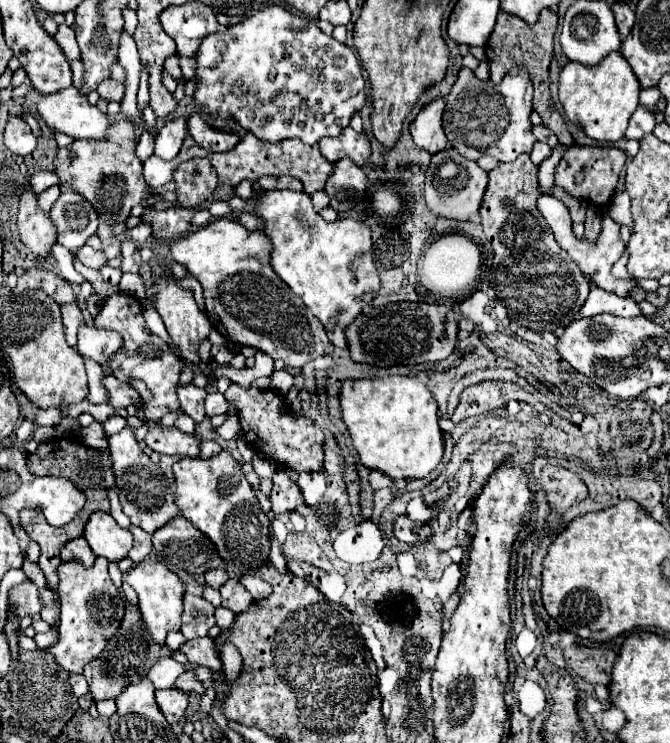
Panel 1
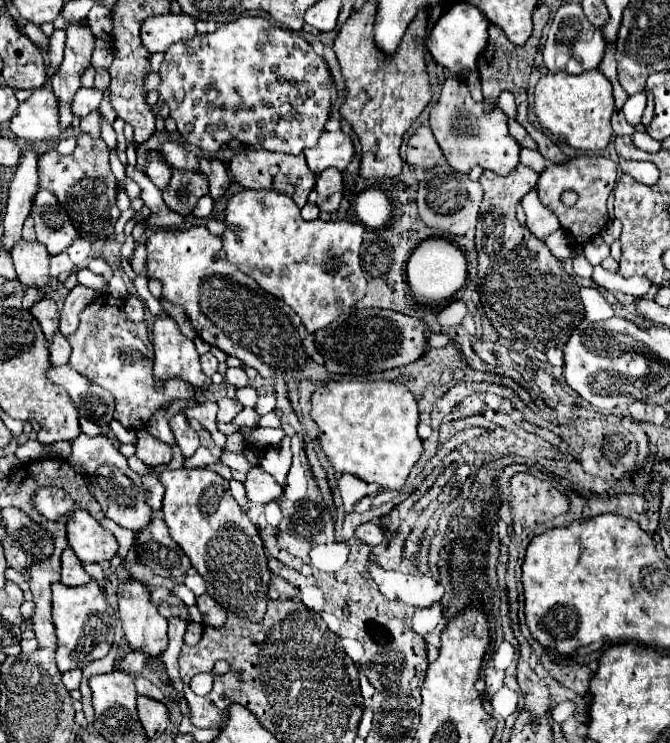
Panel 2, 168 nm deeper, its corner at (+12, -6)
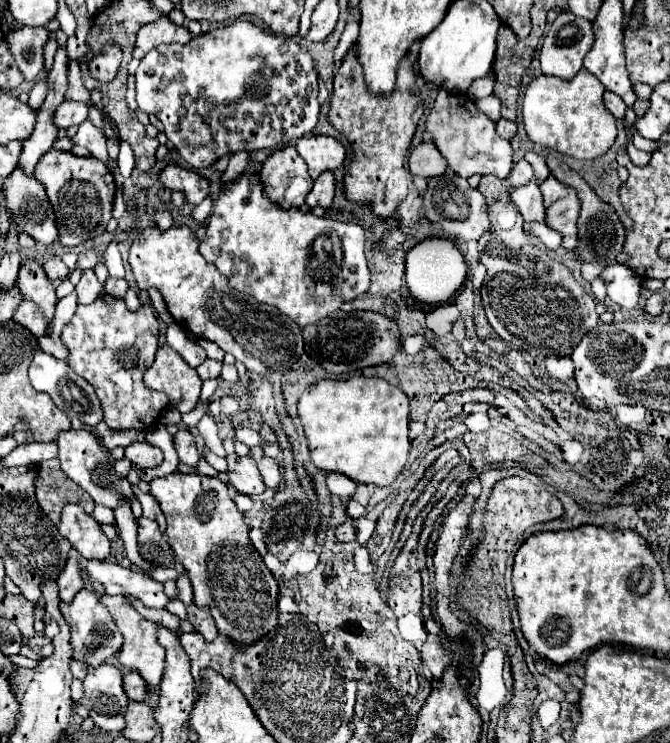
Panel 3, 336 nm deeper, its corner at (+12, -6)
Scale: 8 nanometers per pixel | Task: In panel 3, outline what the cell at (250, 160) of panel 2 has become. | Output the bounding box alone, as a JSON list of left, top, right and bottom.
[258,146,312,208]

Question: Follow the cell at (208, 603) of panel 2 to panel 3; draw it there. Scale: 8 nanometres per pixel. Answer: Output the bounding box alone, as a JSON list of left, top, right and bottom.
[188,604,218,642]

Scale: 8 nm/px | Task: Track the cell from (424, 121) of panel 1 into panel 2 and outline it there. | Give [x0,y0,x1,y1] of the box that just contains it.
[406,126,442,170]

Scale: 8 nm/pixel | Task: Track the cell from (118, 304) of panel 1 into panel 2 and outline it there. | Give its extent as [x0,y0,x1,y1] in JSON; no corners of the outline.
[68,294,196,428]

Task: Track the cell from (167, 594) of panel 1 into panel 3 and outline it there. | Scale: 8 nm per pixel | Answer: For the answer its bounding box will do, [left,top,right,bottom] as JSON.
[102,596,164,692]

